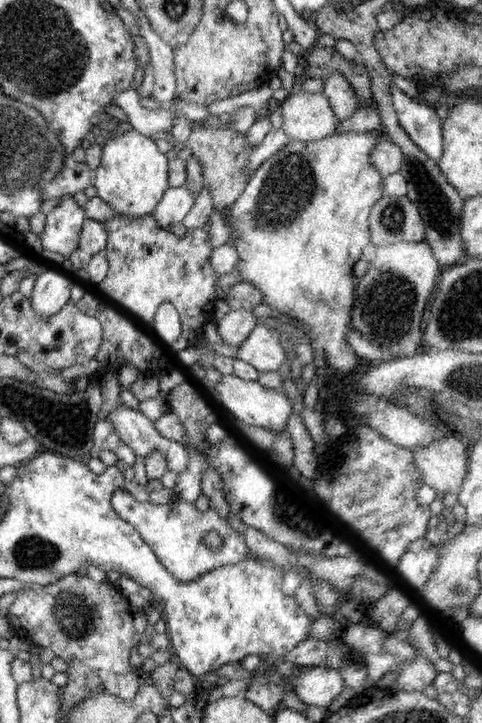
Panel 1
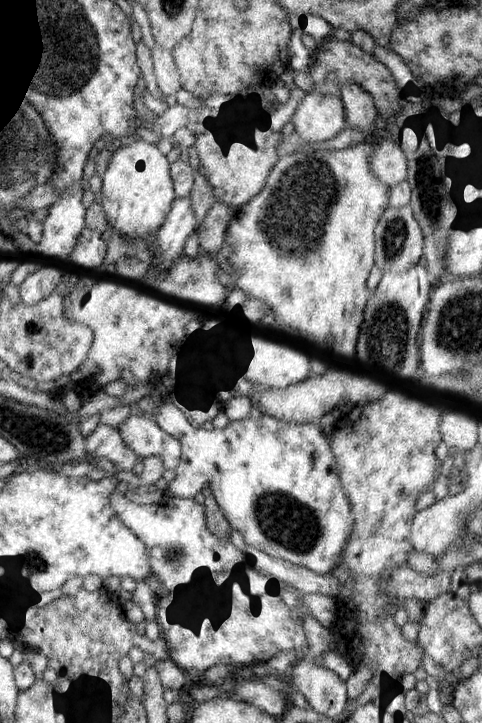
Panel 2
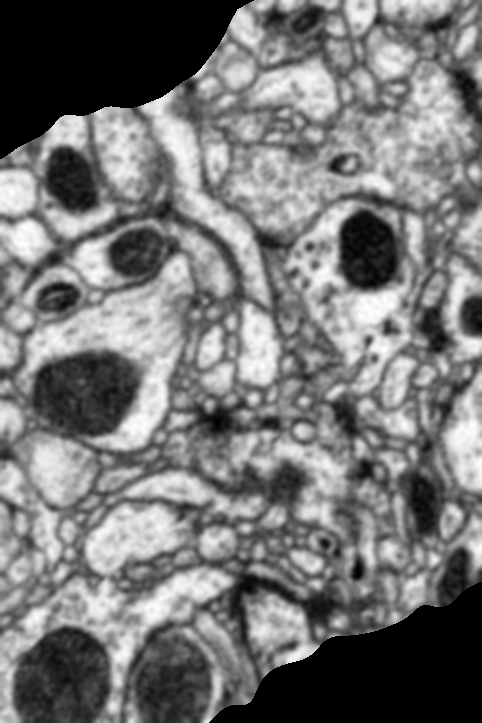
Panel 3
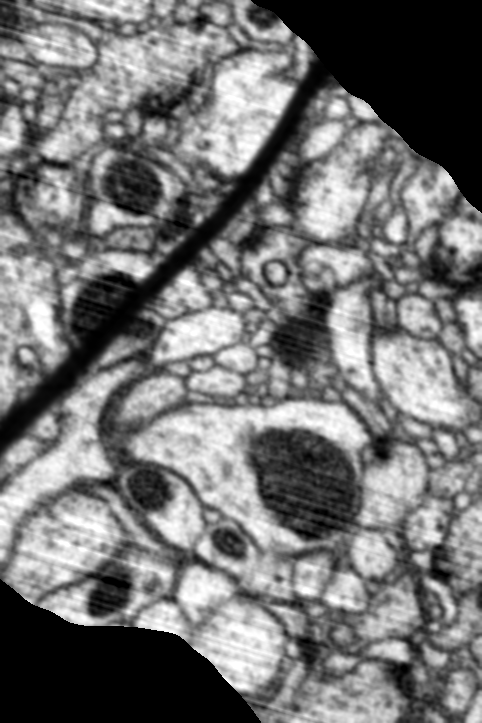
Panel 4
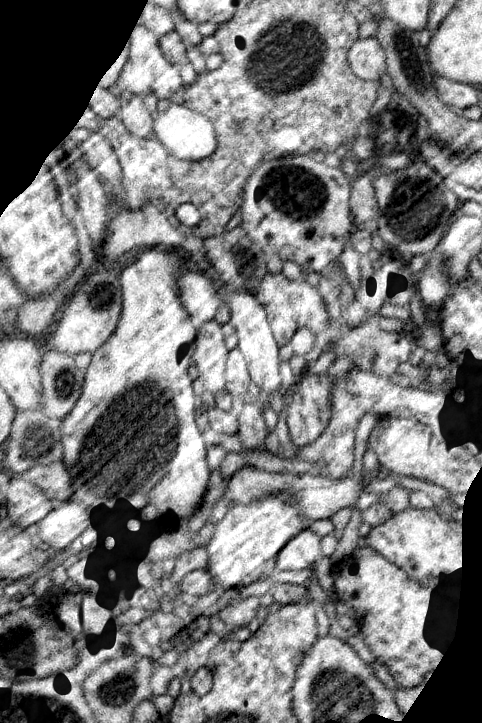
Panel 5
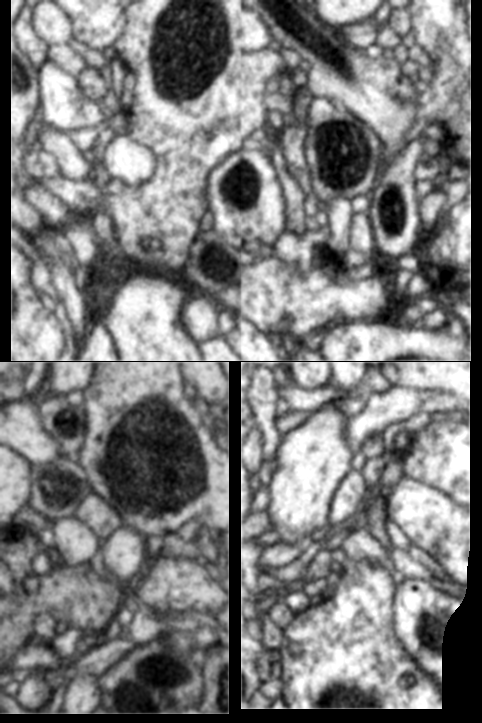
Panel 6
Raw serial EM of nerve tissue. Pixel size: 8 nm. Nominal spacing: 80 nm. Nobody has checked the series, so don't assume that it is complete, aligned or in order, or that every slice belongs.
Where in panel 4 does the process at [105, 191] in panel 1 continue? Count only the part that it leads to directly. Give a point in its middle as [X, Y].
[415, 377]

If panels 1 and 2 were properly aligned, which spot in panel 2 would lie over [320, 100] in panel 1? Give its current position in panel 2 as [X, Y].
[335, 95]

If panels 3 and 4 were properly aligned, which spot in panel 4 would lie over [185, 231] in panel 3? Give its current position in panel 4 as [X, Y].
[114, 454]

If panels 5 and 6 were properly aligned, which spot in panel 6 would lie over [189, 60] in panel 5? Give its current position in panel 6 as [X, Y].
[107, 89]

